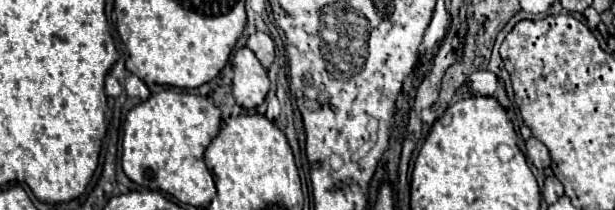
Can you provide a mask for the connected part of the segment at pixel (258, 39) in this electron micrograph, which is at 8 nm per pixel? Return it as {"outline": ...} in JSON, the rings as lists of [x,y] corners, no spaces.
{"outline":[[[257,31],[257,33],[249,35],[247,47],[257,55],[257,59],[261,61],[261,65],[265,69],[269,69],[269,65],[273,63],[273,41],[271,41],[271,37],[267,33]]]}

